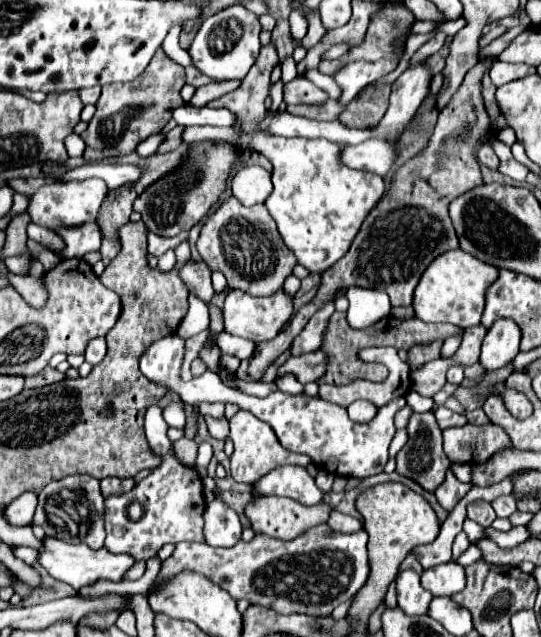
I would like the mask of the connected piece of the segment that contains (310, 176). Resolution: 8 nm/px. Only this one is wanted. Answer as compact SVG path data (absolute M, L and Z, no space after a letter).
M187 126L183 142L205 142L217 140L233 144L239 148L249 148L271 160L271 182L273 192L267 196L265 206L273 220L277 222L279 234L285 244L295 252L297 262L309 272L325 272L349 250L361 222L371 212L371 208L381 200L385 192L385 182L381 176L371 172L361 172L345 166L341 162L341 144L333 144L325 138L283 138L269 136L263 132L237 134L231 128L213 126Z

